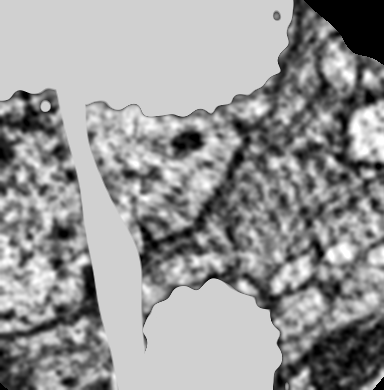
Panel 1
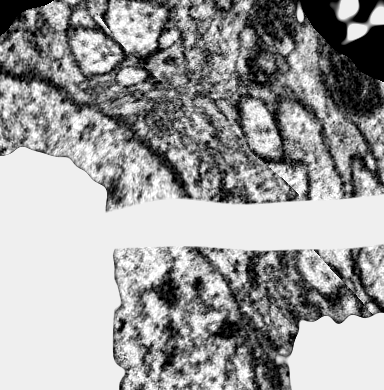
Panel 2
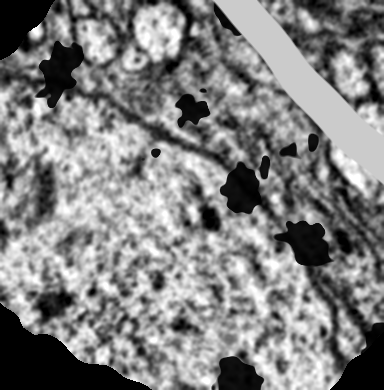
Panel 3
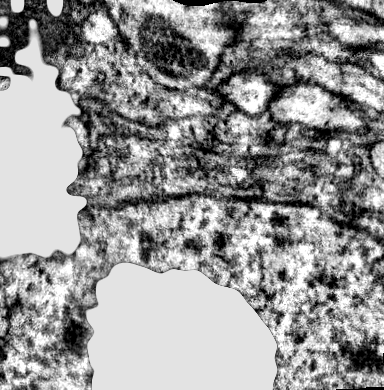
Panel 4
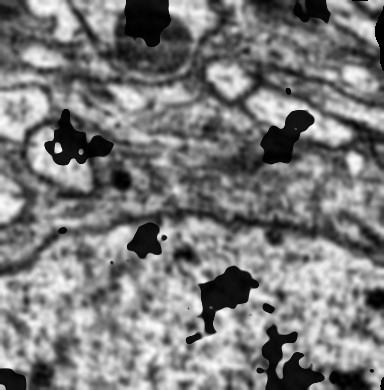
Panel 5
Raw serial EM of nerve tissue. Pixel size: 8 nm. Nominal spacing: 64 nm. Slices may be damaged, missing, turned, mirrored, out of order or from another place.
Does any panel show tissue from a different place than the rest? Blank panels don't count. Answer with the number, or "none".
none

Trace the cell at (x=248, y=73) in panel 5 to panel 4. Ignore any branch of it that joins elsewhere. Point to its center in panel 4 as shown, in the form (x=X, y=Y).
(x=247, y=91)

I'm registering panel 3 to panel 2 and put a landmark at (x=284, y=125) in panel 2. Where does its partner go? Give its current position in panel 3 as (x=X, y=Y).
(x=364, y=51)

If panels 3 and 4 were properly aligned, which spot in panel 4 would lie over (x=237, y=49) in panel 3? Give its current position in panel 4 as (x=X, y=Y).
(x=134, y=97)

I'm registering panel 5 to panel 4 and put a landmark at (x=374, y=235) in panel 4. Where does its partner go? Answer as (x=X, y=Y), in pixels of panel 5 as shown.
(x=349, y=236)

